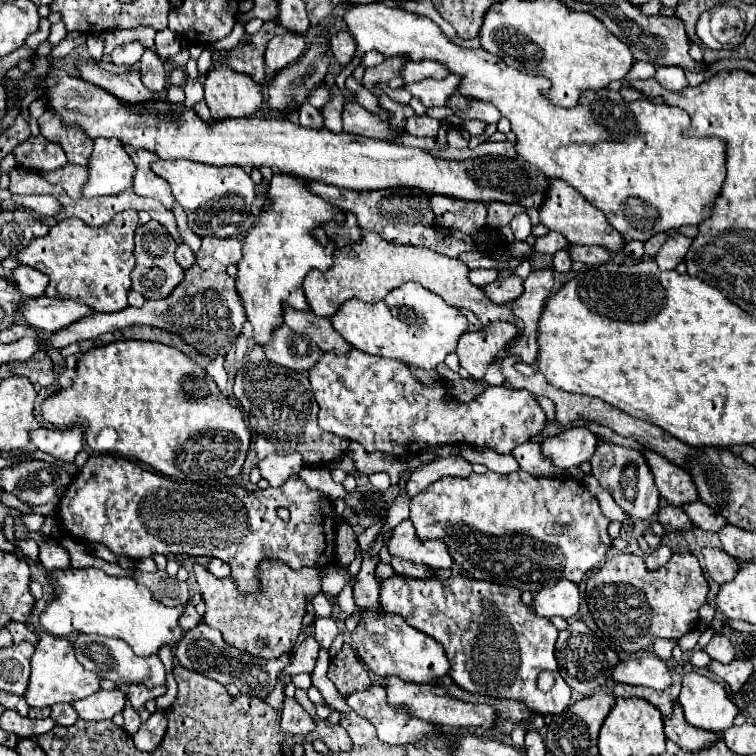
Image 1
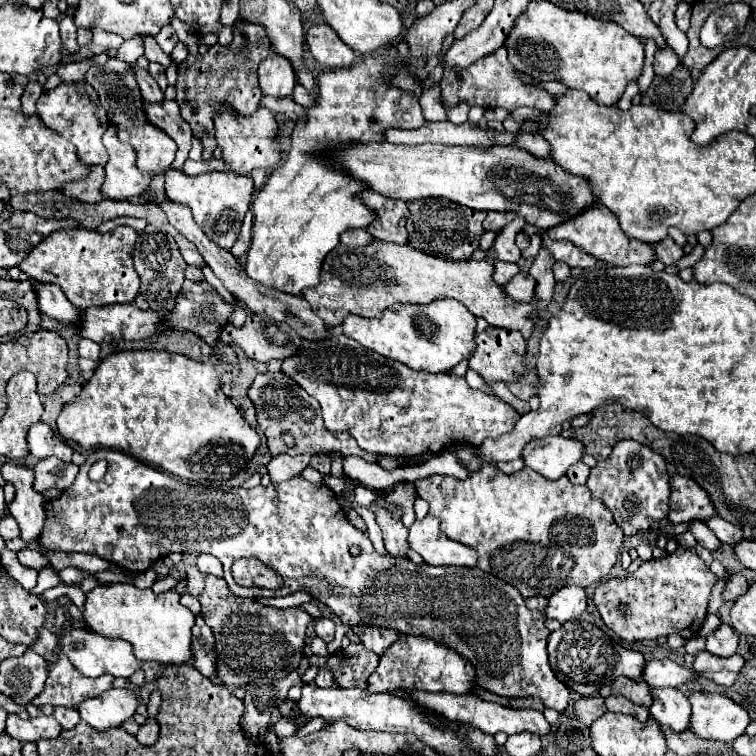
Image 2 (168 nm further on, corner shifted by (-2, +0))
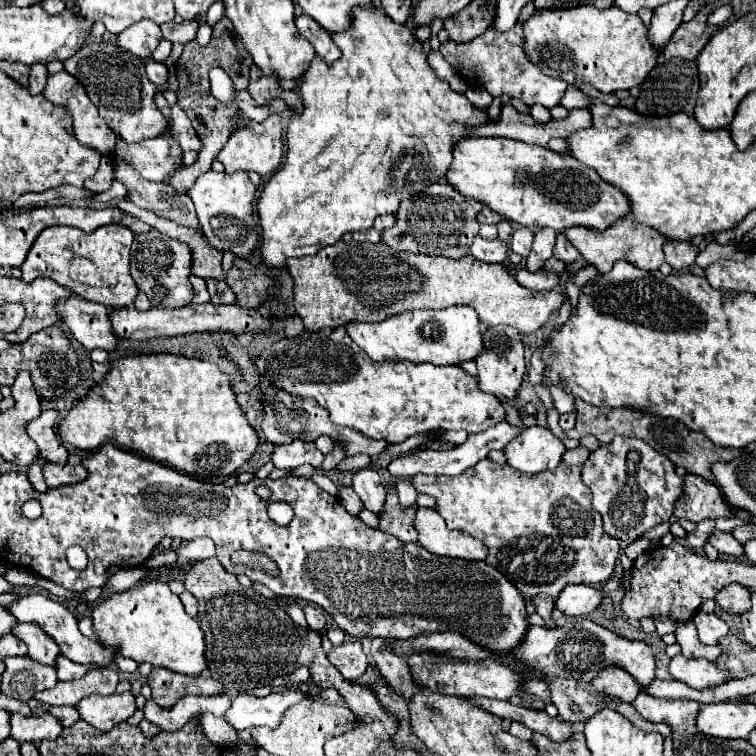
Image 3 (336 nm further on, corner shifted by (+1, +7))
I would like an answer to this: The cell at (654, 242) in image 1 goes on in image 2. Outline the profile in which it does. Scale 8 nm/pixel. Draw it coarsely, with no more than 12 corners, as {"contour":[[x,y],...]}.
{"contour":[[673,238],[655,244],[655,254],[663,264],[677,266],[683,248]]}

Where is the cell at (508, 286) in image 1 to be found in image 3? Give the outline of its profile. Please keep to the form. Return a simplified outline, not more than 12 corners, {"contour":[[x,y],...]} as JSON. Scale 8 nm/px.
{"contour":[[526,267],[516,281],[532,291],[552,291],[560,277],[548,271],[530,273]]}

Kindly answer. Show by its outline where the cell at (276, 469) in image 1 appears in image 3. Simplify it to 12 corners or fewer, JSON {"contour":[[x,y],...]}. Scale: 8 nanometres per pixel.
{"contour":[[308,441],[276,445],[272,463],[296,469],[310,463],[320,469],[324,455]]}

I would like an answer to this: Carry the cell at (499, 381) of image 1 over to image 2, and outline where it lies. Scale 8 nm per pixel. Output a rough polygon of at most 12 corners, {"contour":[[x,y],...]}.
{"contour":[[379,240],[338,244],[301,294],[327,328],[393,304],[465,304],[489,326],[535,326],[485,258]]}

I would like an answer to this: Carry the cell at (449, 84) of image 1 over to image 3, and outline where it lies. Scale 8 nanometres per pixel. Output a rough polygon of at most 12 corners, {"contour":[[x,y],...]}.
{"contour":[[522,27],[446,41],[442,57],[492,97],[560,103],[568,83],[522,51]]}

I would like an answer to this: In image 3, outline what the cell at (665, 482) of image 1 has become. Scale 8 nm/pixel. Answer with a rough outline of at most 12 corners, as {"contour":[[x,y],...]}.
{"contour":[[684,475],[674,517],[732,517],[718,487]]}

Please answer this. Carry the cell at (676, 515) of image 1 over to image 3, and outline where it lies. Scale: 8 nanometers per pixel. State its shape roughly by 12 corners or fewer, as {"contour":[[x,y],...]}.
{"contour":[[714,531],[708,539],[712,547],[726,555],[742,555],[742,543],[730,533]]}

